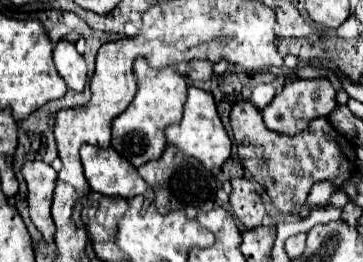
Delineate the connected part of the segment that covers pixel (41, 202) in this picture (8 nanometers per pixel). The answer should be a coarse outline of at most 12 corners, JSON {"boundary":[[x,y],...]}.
{"boundary":[[44,162],[22,166],[30,218],[46,242],[54,238],[50,202],[56,172]]}

